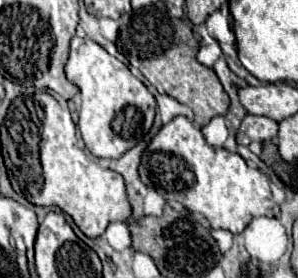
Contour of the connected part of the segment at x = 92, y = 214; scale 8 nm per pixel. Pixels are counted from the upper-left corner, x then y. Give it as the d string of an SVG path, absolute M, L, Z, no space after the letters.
M34 87L34 91L37 91L37 93L41 92L41 91L45 91L45 93L49 93L49 95L51 95L51 97L54 97L57 100L57 103L59 103L59 105L53 105L53 103L51 103L51 105L43 105L43 111L45 111L45 117L43 117L43 127L41 127L41 141L39 141L39 149L41 149L41 167L43 167L43 177L45 177L45 185L43 185L43 189L41 189L41 193L39 193L39 205L37 205L37 206L55 206L55 207L59 207L59 209L61 209L61 211L63 211L63 213L67 213L67 215L71 215L71 217L73 217L73 221L75 221L75 225L77 225L77 227L79 227L79 229L81 229L81 231L83 231L83 233L85 233L85 235L87 235L87 237L101 237L101 235L103 235L103 233L105 233L105 229L107 229L107 225L109 225L109 223L111 223L112 225L113 224L118 224L118 225L121 226L121 230L125 229L125 231L126 230L128 231L127 223L125 223L125 222L113 223L113 221L127 221L127 219L129 219L129 217L131 217L131 207L129 207L129 199L127 199L127 193L125 193L125 183L123 183L123 179L121 179L121 175L119 175L119 173L117 173L117 171L113 171L112 169L109 169L109 163L111 163L111 159L102 158L102 157L95 157L89 151L89 149L87 149L87 147L85 147L85 142L83 141L83 137L81 137L81 134L78 130L78 127L77 127L77 123L79 121L78 107L79 107L79 104L80 104L80 101L81 101L80 91L78 91L75 94L75 97L73 97L73 99L70 99L69 101L65 101L65 99L63 99L63 97L61 97L60 95L57 95L57 93L55 93L54 91L51 91L51 89L45 89L45 88L44 89L40 89L40 88L37 89L37 88Z

